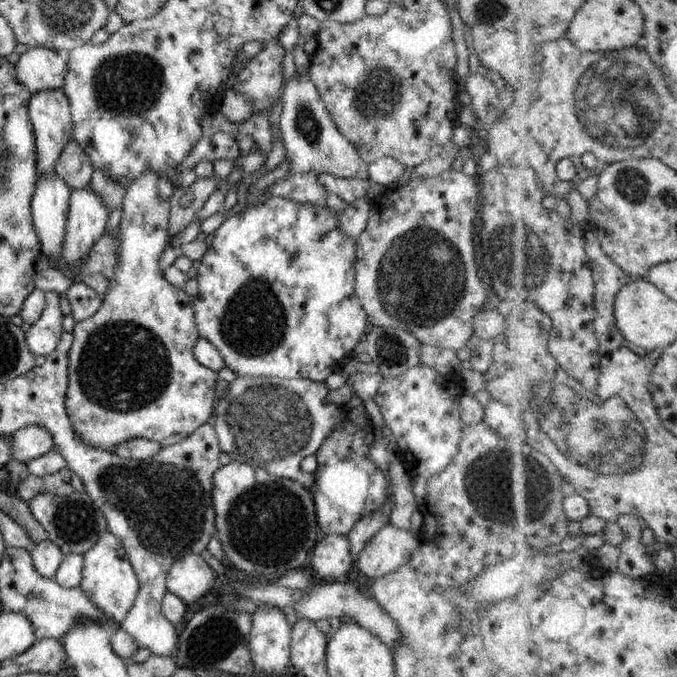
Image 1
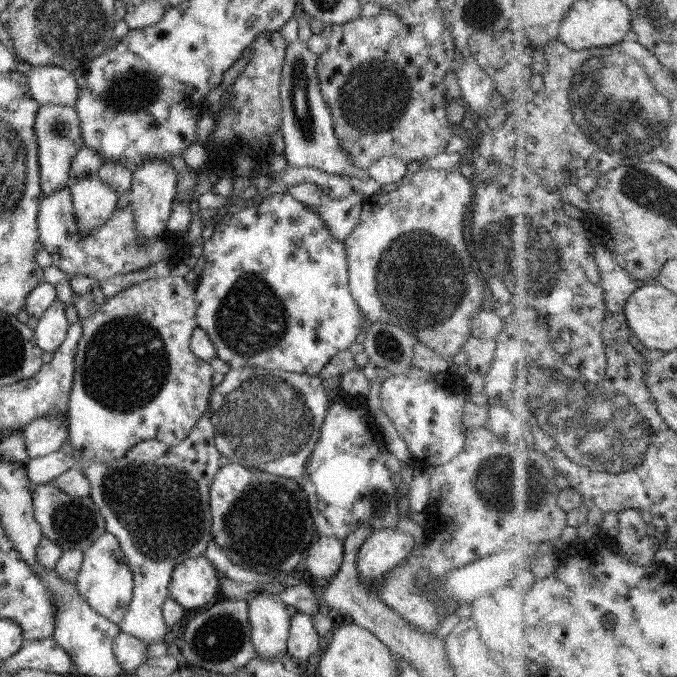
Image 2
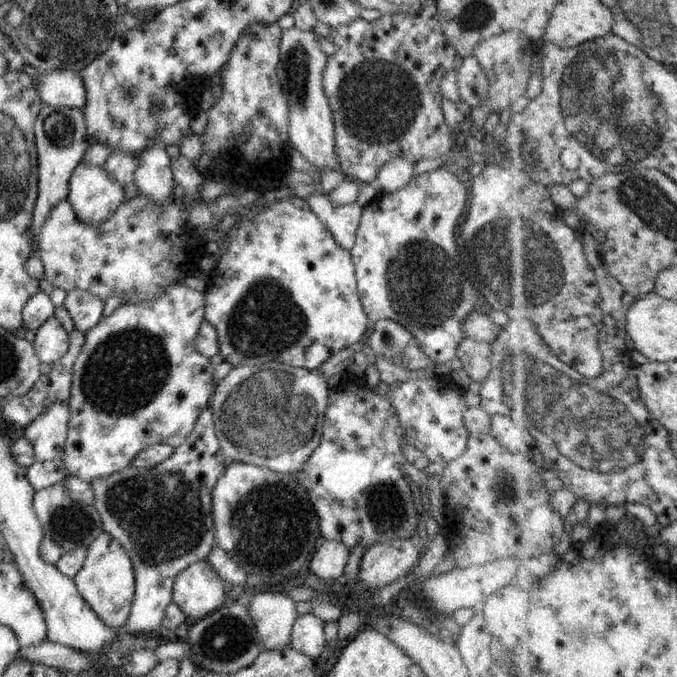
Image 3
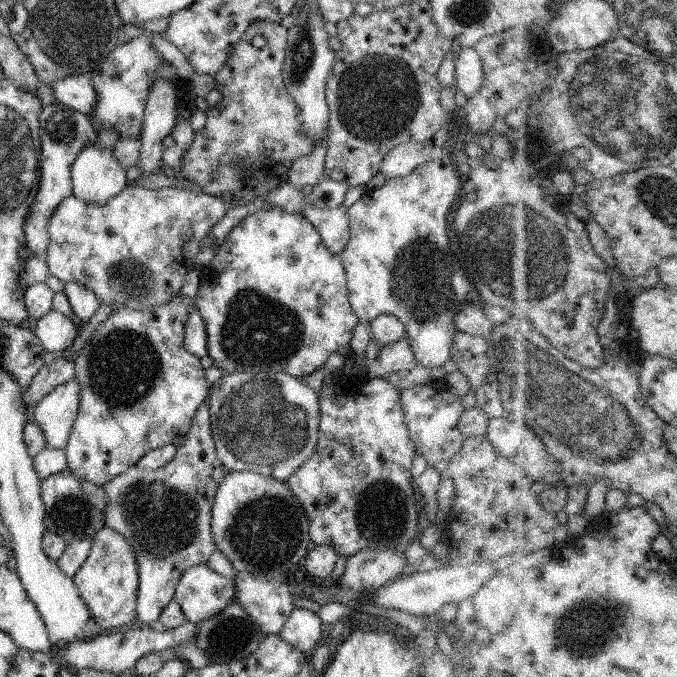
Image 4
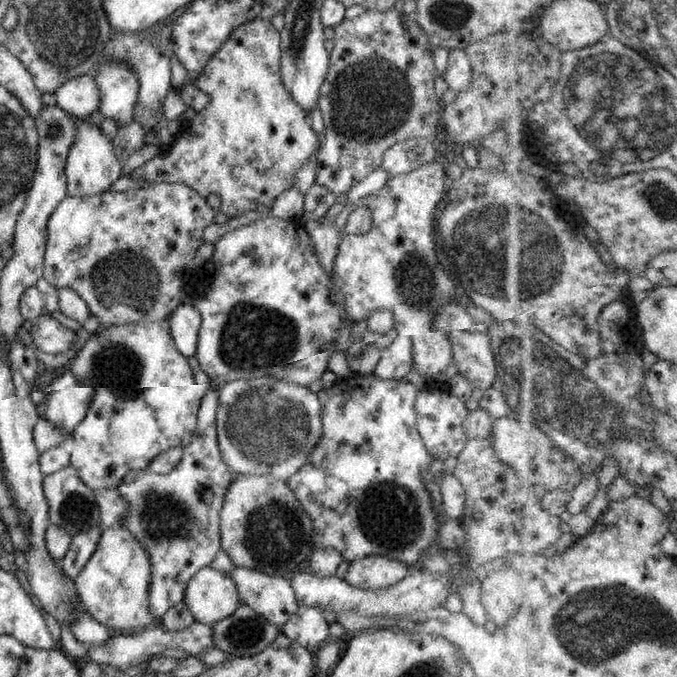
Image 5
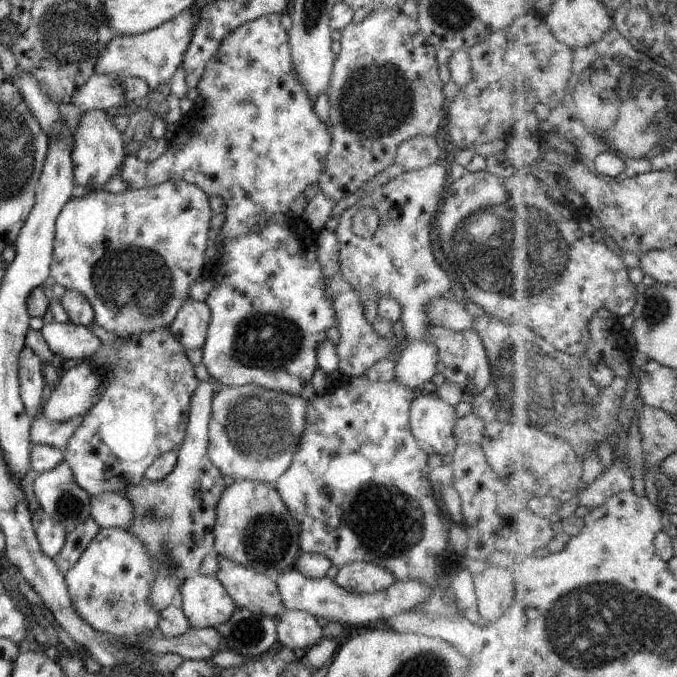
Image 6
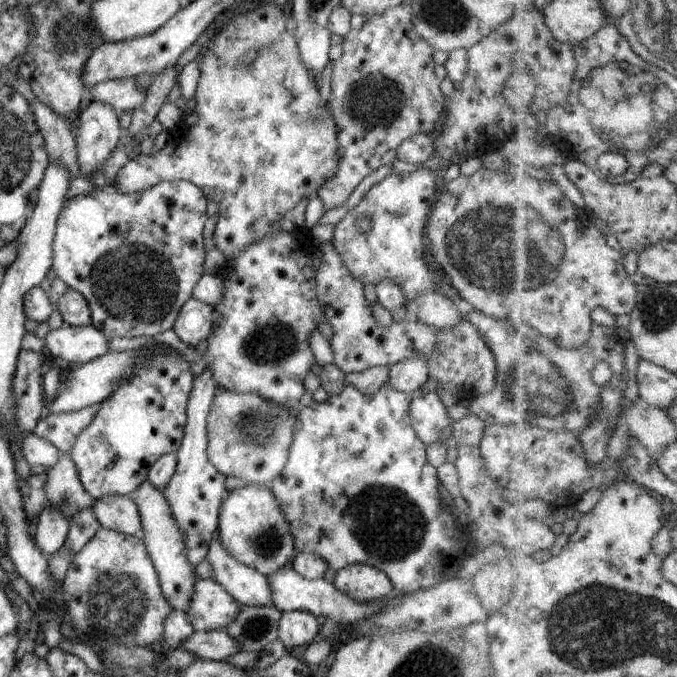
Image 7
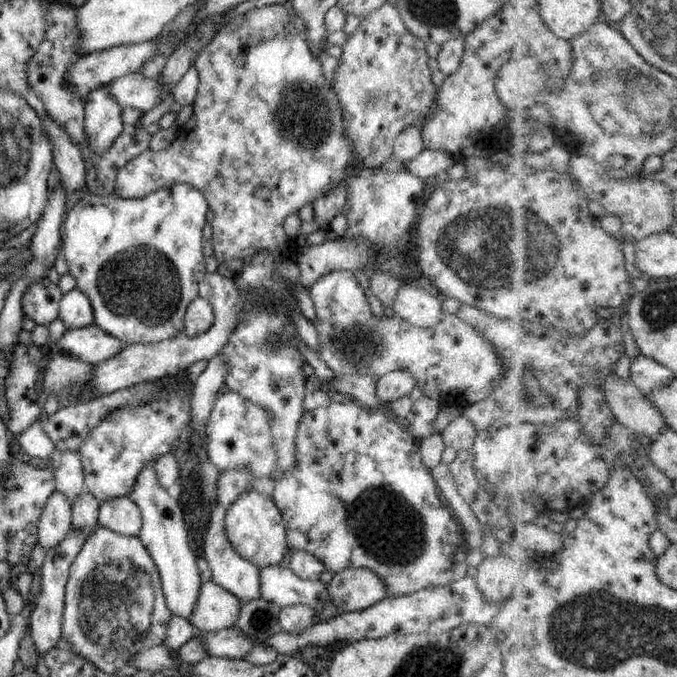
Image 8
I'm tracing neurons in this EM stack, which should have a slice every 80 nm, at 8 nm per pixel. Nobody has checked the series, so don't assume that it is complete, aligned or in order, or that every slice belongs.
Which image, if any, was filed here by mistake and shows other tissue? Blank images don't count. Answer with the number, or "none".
none

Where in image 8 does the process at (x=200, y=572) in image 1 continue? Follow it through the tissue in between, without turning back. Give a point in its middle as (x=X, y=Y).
(x=215, y=609)

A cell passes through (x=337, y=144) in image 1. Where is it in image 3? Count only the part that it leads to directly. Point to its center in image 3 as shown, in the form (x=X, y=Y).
(x=311, y=134)

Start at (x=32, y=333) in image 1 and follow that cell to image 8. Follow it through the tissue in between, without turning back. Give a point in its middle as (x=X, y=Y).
(x=89, y=343)

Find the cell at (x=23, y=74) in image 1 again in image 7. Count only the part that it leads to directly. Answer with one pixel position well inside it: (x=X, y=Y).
(x=122, y=94)

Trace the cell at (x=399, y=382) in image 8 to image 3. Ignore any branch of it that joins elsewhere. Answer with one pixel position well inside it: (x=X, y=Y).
(x=405, y=266)

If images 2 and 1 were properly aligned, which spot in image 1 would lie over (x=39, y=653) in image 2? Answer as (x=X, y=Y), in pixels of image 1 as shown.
(x=45, y=652)

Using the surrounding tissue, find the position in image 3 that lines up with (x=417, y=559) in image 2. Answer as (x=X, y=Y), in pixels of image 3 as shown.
(x=427, y=561)

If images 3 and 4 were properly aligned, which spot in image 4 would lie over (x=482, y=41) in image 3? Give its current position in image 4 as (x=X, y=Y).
(x=484, y=36)

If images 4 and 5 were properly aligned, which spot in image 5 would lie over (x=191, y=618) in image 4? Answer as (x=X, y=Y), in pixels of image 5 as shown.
(x=198, y=617)

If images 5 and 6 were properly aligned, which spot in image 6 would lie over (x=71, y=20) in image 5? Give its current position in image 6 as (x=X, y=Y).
(x=78, y=19)

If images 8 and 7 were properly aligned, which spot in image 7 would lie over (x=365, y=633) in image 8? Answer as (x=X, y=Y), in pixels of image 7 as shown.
(x=367, y=634)

